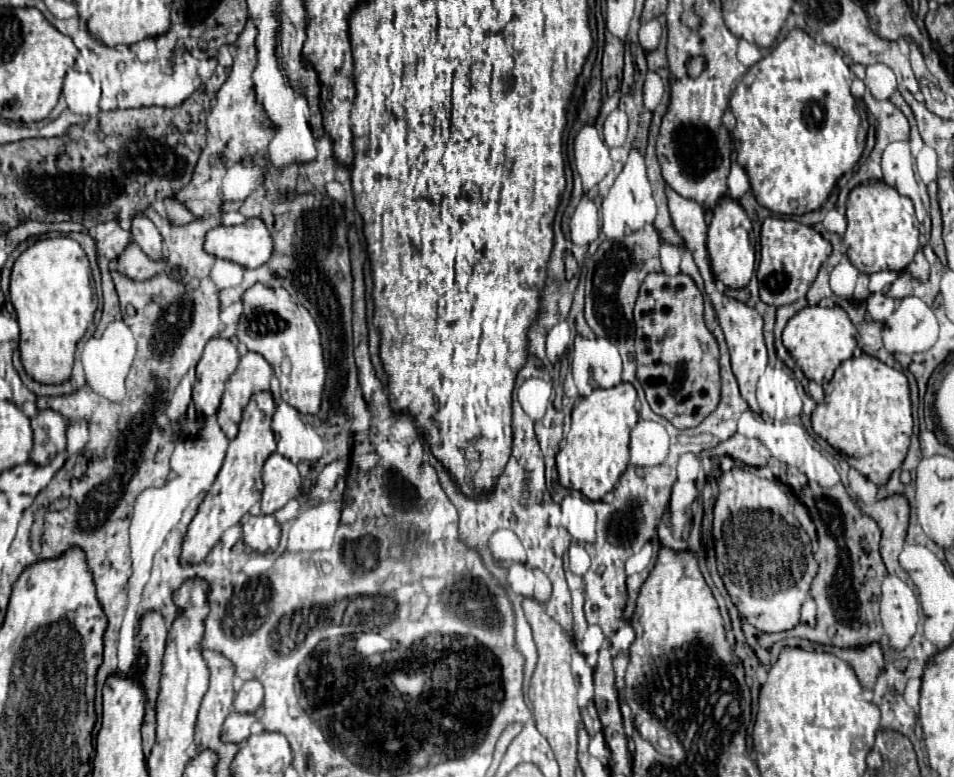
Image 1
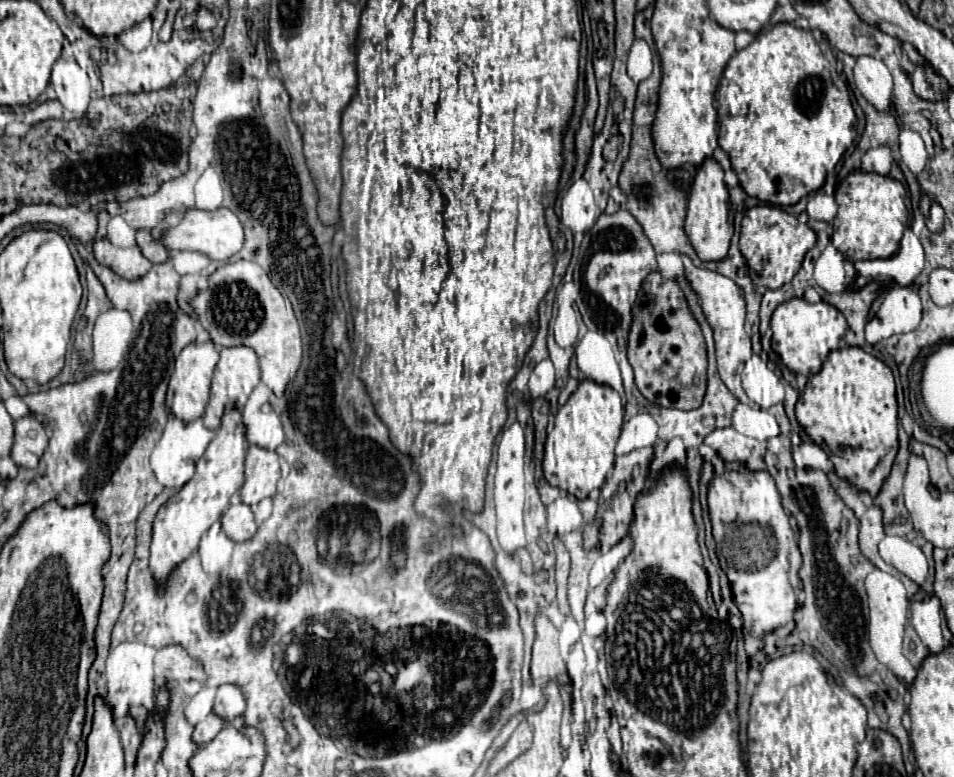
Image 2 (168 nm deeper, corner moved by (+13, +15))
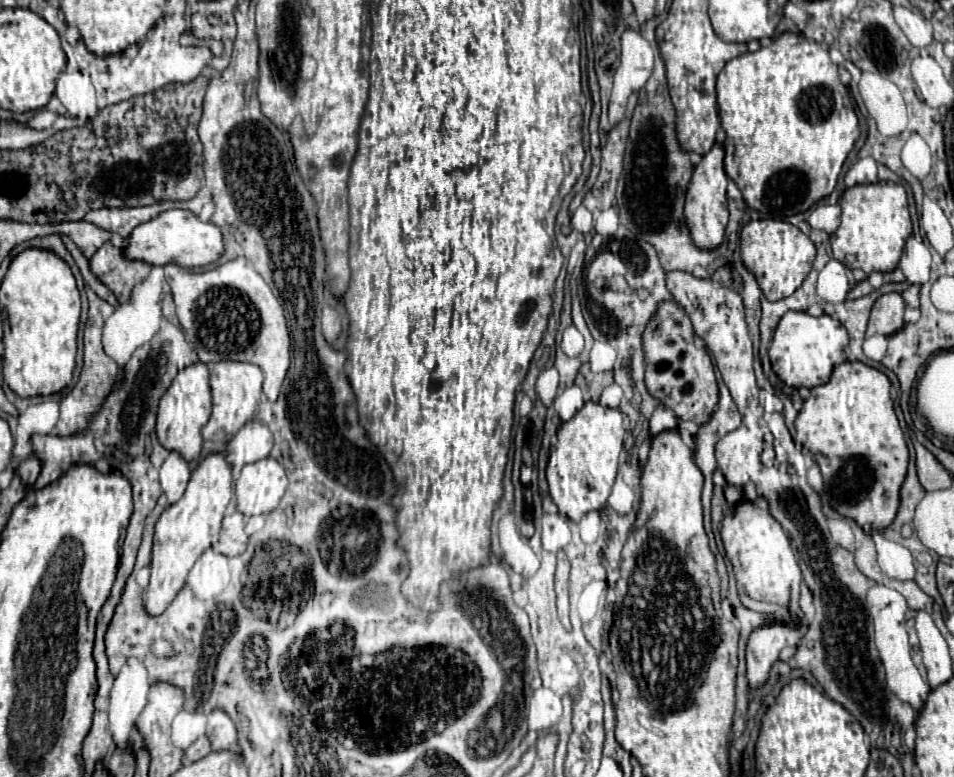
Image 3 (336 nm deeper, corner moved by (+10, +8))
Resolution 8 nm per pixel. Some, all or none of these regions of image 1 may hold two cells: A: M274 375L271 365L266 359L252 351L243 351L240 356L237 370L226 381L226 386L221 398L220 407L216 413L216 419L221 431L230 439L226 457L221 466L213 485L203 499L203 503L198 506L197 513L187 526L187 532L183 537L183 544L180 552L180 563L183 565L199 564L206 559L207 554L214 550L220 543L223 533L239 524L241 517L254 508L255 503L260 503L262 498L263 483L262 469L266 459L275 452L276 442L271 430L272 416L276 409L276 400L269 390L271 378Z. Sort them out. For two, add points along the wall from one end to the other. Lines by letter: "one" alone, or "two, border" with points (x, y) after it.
A: two, border (269, 392), (266, 390), (260, 391), (250, 397), (242, 409), (236, 434), (230, 440)

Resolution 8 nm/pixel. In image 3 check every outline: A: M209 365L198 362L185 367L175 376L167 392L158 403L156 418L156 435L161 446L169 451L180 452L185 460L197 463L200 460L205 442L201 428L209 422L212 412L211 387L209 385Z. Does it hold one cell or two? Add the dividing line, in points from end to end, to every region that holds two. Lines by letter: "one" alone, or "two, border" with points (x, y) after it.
A: one

